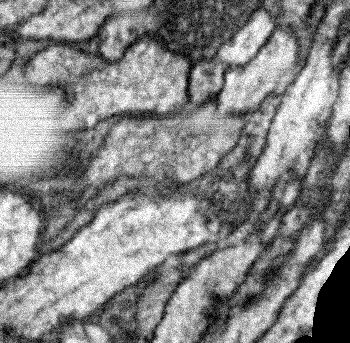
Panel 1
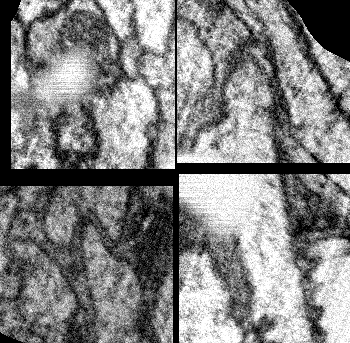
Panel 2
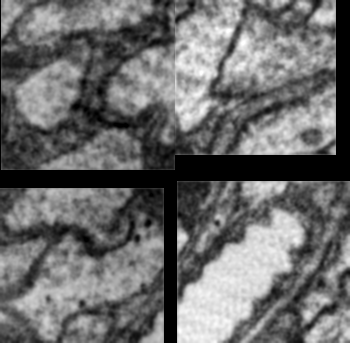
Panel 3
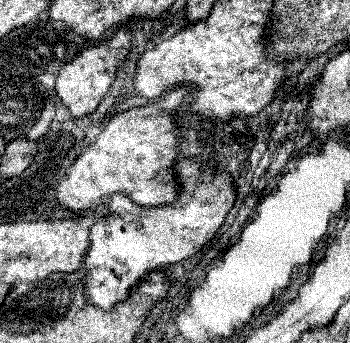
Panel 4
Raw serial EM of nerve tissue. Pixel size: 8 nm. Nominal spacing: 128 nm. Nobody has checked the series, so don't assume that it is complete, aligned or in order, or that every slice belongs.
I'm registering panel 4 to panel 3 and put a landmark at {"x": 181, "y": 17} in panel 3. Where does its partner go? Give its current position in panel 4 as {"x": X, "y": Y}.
{"x": 196, "y": 25}

